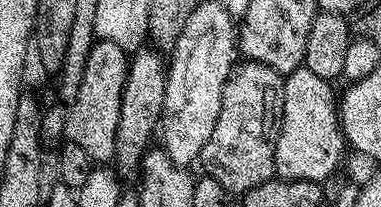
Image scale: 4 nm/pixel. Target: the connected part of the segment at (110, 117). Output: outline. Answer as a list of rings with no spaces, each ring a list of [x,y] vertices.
[[[97,40],[95,45],[92,46],[89,58],[86,59],[86,69],[83,72],[82,85],[78,88],[78,95],[68,109],[63,136],[71,144],[82,147],[82,151],[86,151],[86,155],[90,155],[90,159],[94,163],[108,163],[115,158],[116,140],[118,139],[118,115],[122,111],[122,91],[126,87],[129,60],[129,54],[122,47],[118,47],[116,43]]]

